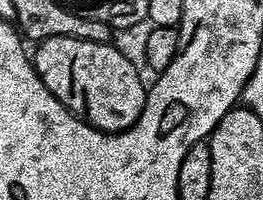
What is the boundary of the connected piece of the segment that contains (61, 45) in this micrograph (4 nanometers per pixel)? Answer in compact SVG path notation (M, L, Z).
M47 37L33 49L33 64L41 83L49 87L61 104L94 129L103 133L120 133L138 121L147 89L138 77L138 69L125 59L114 44L86 41L80 37Z

